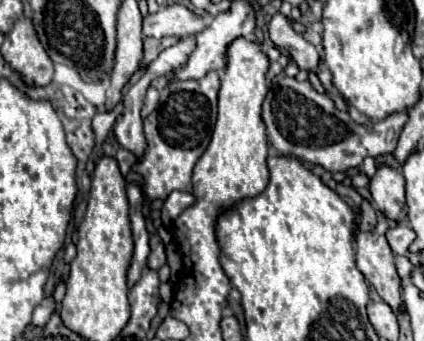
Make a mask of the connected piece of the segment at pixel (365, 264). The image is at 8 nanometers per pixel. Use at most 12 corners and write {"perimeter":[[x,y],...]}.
{"perimeter":[[388,218],[374,230],[355,226],[355,260],[380,298],[398,312],[400,276],[384,236]]}

